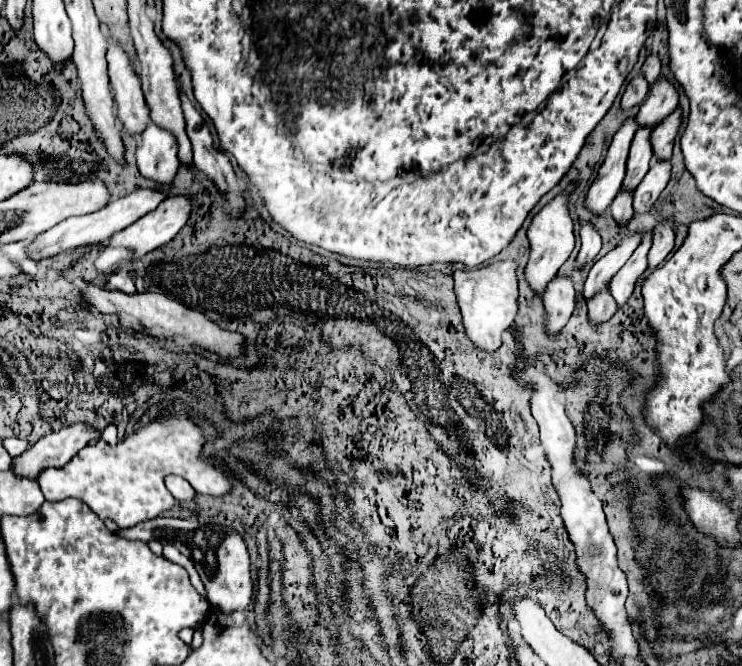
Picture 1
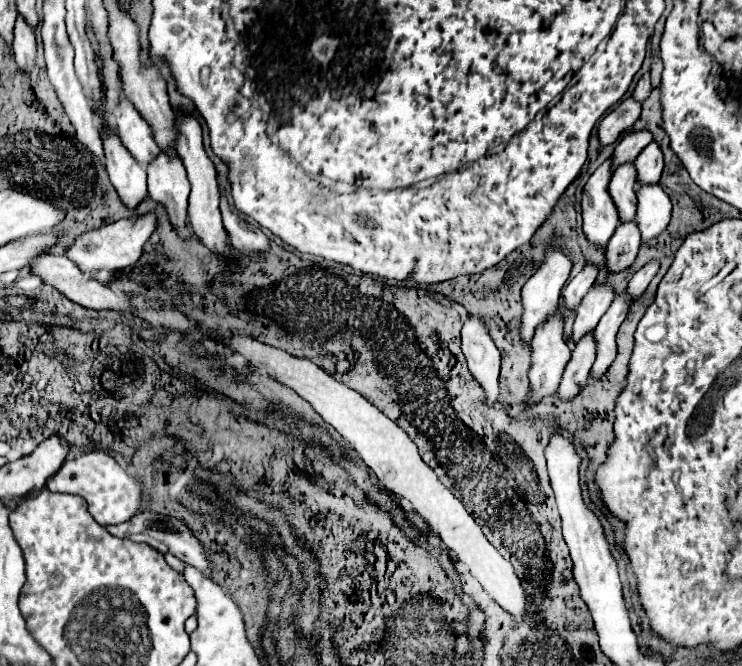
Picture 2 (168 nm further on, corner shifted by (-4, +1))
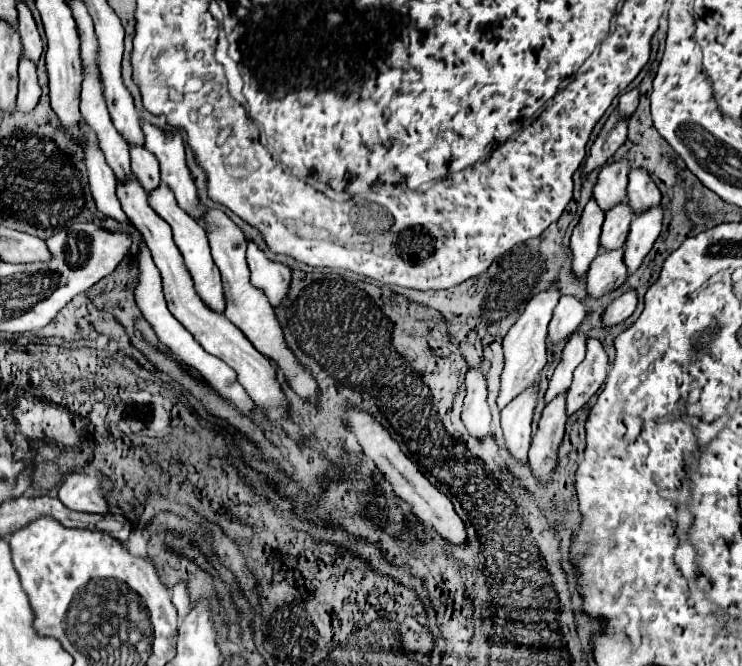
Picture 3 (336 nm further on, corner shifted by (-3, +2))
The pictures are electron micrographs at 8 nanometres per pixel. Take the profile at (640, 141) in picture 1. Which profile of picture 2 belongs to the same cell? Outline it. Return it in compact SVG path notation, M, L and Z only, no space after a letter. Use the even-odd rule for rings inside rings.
M624 162L614 170L608 192L618 208L620 222L634 220L636 216L636 166L634 162Z

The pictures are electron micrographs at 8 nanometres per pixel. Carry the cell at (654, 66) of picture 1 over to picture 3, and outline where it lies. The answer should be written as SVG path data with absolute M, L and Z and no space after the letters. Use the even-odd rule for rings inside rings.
M637 89L623 93L623 95L619 97L619 105L617 105L617 111L619 111L619 115L621 115L623 119L629 119L629 117L635 113L635 109L637 109L637 103L639 103Z

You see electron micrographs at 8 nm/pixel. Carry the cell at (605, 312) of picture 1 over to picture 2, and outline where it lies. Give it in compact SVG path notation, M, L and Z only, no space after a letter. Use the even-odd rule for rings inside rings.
M588 332L586 336L582 336L582 340L576 342L572 358L564 370L562 382L558 386L558 394L562 398L572 398L584 388L594 360L596 360L596 338L594 332Z

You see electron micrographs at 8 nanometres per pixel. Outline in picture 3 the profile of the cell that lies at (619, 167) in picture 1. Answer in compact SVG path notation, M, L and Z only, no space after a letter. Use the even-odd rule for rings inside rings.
M591 199L573 229L571 235L571 273L577 281L581 281L583 273L589 271L591 261L599 255L599 227L603 225L603 211L595 199Z

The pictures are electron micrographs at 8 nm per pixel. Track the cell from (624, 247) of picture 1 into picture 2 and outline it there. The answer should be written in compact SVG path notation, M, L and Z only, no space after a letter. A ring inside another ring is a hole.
M592 284L588 294L582 298L578 310L576 310L576 322L574 322L574 340L580 340L586 332L594 330L602 314L608 310L610 302L614 298L614 288L608 284Z

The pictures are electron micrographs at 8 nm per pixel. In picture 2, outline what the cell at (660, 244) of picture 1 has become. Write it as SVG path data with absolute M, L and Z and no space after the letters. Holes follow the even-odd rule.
M650 260L648 264L644 264L644 266L632 276L632 280L628 282L628 292L630 292L634 298L640 296L640 294L646 290L646 286L650 284L650 280L656 276L658 268L660 268L660 260Z

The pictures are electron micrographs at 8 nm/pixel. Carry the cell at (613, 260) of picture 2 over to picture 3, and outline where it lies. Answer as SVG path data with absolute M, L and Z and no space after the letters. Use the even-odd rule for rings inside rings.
M607 251L607 255L599 253L585 277L587 297L595 299L615 291L617 287L623 285L625 277L627 277L627 271L623 263L623 251Z

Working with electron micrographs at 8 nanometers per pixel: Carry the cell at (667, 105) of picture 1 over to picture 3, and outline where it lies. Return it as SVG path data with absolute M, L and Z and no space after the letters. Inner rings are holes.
M623 161L605 165L599 171L599 179L597 179L593 197L603 211L609 211L615 205L627 201L627 183L629 183L627 173L629 173L627 163L623 163Z

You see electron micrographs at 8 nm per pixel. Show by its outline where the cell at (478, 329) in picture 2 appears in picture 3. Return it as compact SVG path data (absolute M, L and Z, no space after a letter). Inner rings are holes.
M471 367L467 371L465 383L467 383L467 395L465 395L465 403L463 403L461 421L473 439L483 441L489 435L489 423L491 423L483 375L479 375L479 371L475 367Z

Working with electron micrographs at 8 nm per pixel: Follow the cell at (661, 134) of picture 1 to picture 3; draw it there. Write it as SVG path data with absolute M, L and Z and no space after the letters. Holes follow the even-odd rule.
M629 171L629 187L627 187L629 207L633 213L643 213L651 207L657 207L661 203L659 189L655 183L651 183L651 177L645 171Z

